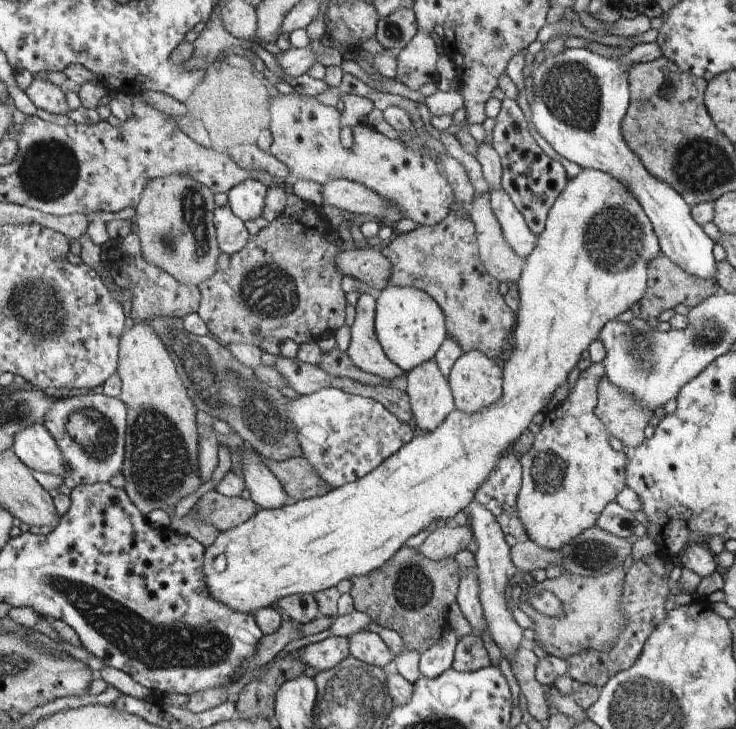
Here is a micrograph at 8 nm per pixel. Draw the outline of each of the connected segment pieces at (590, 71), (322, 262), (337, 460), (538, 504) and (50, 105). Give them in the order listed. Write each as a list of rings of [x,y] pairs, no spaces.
[[[654,42],[635,45],[630,52],[622,54],[619,58],[606,58],[606,56],[600,56],[589,49],[572,47],[560,52],[558,56],[545,58],[544,62],[536,68],[536,72],[534,71],[531,75],[534,100],[530,104],[530,120],[538,134],[562,158],[567,158],[570,162],[575,162],[583,168],[601,170],[610,176],[615,176],[618,182],[622,182],[626,186],[626,190],[638,201],[638,204],[641,204],[643,211],[650,219],[662,253],[668,256],[674,264],[678,264],[682,270],[686,270],[688,274],[702,278],[702,280],[709,280],[716,274],[717,261],[712,253],[715,243],[702,227],[694,222],[691,206],[686,204],[686,201],[674,188],[658,180],[644,168],[640,159],[631,151],[622,136],[622,120],[626,116],[630,102],[628,68],[632,64],[652,61],[654,58],[662,56],[663,52],[660,50],[660,46]]]
[[[287,182],[283,184],[283,187],[287,194],[286,211],[276,220],[270,222],[268,226],[260,230],[256,236],[253,236],[240,252],[231,255],[222,253],[218,257],[217,271],[214,272],[214,276],[211,276],[205,283],[199,286],[201,289],[201,306],[198,307],[196,313],[209,326],[210,334],[214,336],[220,344],[228,346],[231,343],[246,343],[259,347],[260,344],[264,344],[264,342],[280,345],[282,342],[286,342],[286,340],[294,340],[296,344],[301,345],[302,343],[318,341],[322,338],[320,334],[323,335],[325,333],[324,330],[336,332],[336,330],[344,325],[344,308],[346,308],[347,302],[346,298],[344,298],[344,292],[342,292],[342,288],[340,288],[340,280],[342,280],[344,274],[337,268],[338,254],[340,254],[342,250],[336,248],[334,244],[329,242],[327,240],[328,236],[324,238],[324,234],[322,234],[322,231],[320,232],[316,226],[306,226],[304,222],[300,222],[300,218],[304,213],[302,212],[302,210],[304,210],[304,200],[300,200],[300,198],[294,194],[292,183]]]
[[[334,386],[324,387],[314,394],[288,399],[285,408],[288,418],[296,426],[296,434],[304,457],[318,470],[322,480],[325,480],[332,489],[364,478],[369,472],[380,467],[390,456],[396,455],[417,433],[415,428],[398,420],[398,417],[378,400],[351,395]]]
[[[603,362],[592,363],[590,368],[581,372],[567,398],[545,414],[542,430],[535,434],[532,448],[519,456],[522,476],[517,496],[517,516],[529,540],[551,551],[561,549],[584,530],[594,526],[604,508],[614,502],[626,486],[627,455],[610,446],[610,434],[606,432],[605,424],[602,424],[596,413],[598,384],[602,382],[604,375]]]
[[[34,79],[25,93],[37,108],[42,108],[51,114],[68,114],[72,111],[60,87],[46,79]]]

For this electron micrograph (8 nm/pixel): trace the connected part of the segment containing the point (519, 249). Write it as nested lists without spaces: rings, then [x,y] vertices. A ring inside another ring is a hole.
[[[489,188],[490,204],[498,222],[500,223],[502,234],[512,250],[526,258],[536,246],[536,236],[528,228],[524,216],[508,196],[504,188]]]

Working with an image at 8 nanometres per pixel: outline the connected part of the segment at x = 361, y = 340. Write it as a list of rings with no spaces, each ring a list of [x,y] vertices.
[[[368,292],[362,293],[355,308],[356,316],[351,326],[351,339],[347,349],[354,366],[384,380],[394,380],[402,376],[404,370],[386,356],[377,338],[376,298]]]

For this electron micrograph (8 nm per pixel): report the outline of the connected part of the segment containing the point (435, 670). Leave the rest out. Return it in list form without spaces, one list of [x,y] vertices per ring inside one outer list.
[[[450,629],[428,651],[420,655],[419,671],[422,677],[429,679],[438,678],[443,672],[452,667],[458,636]]]

